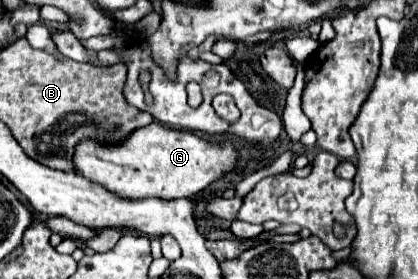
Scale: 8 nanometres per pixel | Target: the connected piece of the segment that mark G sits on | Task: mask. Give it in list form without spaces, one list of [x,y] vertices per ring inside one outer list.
[[[152,123],[146,129],[132,133],[120,145],[104,147],[94,141],[82,141],[74,153],[74,165],[80,175],[104,185],[106,189],[112,189],[122,197],[180,199],[192,197],[214,181],[232,173],[238,157],[238,151],[228,139],[222,143],[212,143],[190,131],[176,131],[160,123]]]

